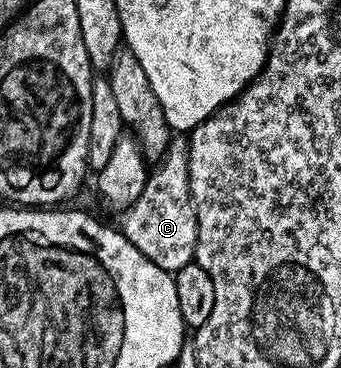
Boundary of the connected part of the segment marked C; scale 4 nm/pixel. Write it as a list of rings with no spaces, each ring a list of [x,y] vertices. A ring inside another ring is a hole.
[[[176,136],[168,143],[168,153],[155,163],[146,180],[146,188],[134,200],[134,204],[123,211],[124,219],[118,222],[121,234],[142,252],[158,268],[175,272],[186,268],[196,257],[196,213],[190,196],[188,175],[188,144],[183,137]]]

